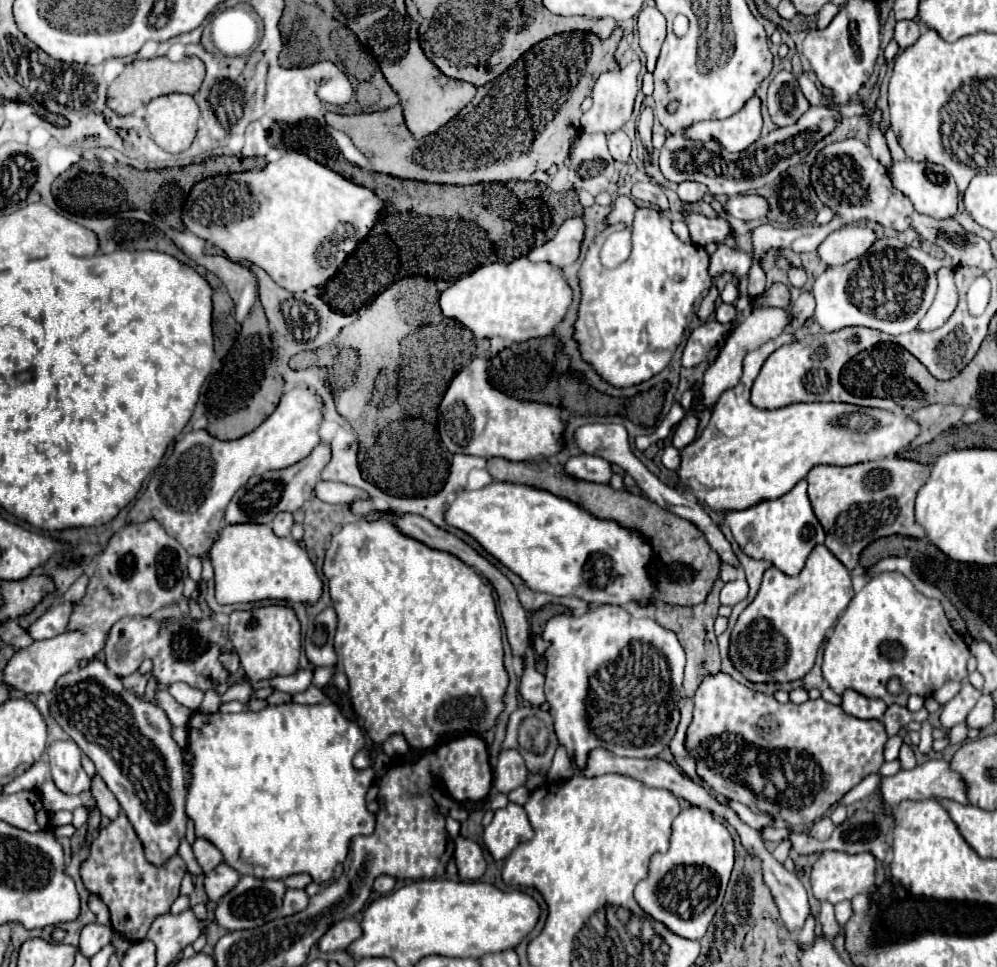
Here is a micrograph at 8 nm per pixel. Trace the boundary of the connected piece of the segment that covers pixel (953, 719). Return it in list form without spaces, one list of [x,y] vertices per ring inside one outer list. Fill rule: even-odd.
[[[964,683],[962,689],[960,689],[960,693],[958,693],[952,701],[948,701],[948,703],[944,705],[942,715],[940,715],[942,727],[950,729],[950,727],[966,721],[966,715],[968,715],[970,709],[976,705],[978,697],[980,697],[980,691],[976,691],[970,683]]]

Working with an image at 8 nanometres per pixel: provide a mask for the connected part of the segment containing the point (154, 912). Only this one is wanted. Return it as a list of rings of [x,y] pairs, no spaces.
[[[120,811],[114,821],[100,829],[92,841],[88,859],[80,865],[80,879],[88,893],[98,895],[110,909],[114,931],[122,933],[130,943],[144,939],[154,917],[168,913],[174,899],[180,895],[180,883],[186,871],[186,863],[180,855],[170,857],[164,865],[152,865],[142,849],[142,843],[130,825],[128,817]]]

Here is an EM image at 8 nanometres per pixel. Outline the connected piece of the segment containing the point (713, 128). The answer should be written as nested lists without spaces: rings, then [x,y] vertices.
[[[754,95],[736,115],[722,121],[700,121],[684,129],[684,137],[692,141],[718,141],[724,149],[738,153],[750,147],[762,129],[760,97]]]

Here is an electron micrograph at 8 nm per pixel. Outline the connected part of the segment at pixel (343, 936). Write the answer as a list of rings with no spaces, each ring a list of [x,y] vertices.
[[[342,919],[318,941],[318,947],[320,947],[320,951],[340,951],[340,949],[348,949],[352,945],[352,941],[356,941],[360,937],[362,937],[360,921]]]

